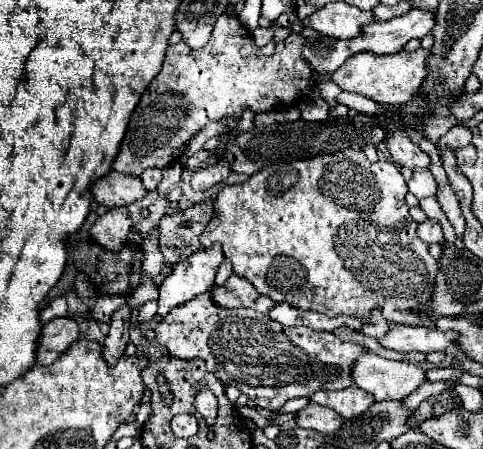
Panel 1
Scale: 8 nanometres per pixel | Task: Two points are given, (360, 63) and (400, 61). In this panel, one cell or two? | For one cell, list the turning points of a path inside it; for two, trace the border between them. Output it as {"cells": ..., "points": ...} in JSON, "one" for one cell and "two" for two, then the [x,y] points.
{"cells":"one","points":[[380,70]]}

